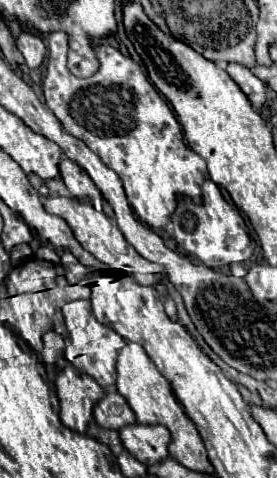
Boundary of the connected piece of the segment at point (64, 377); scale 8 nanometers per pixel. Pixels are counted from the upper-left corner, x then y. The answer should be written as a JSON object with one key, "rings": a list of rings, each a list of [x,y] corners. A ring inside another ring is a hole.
{"rings":[[[67,366],[55,380],[55,388],[57,388],[57,398],[59,398],[59,404],[61,404],[61,410],[59,410],[59,416],[61,416],[61,422],[73,430],[73,432],[79,432],[79,434],[85,434],[87,430],[87,424],[91,422],[93,418],[93,406],[103,398],[103,388],[91,378],[87,376],[85,372],[79,372],[75,366]]]}

